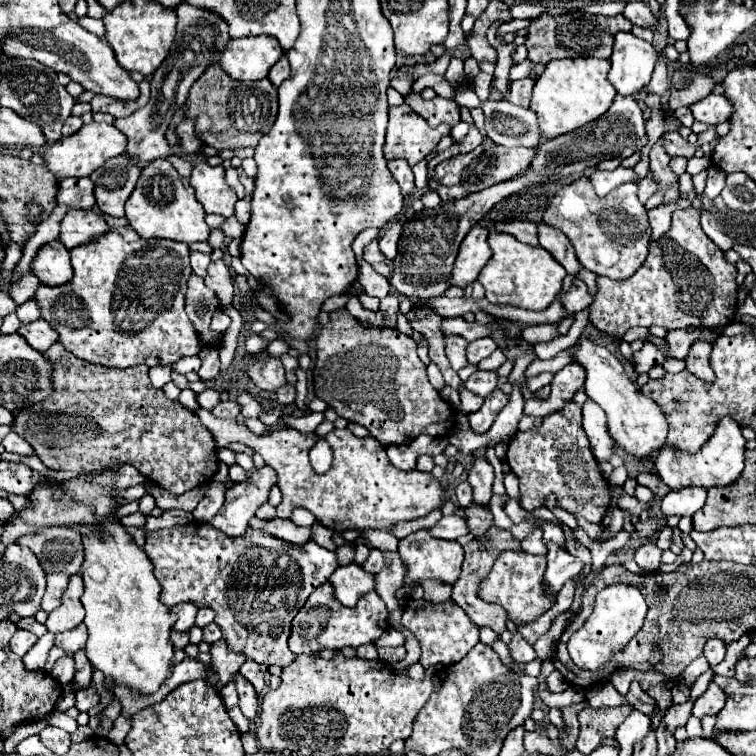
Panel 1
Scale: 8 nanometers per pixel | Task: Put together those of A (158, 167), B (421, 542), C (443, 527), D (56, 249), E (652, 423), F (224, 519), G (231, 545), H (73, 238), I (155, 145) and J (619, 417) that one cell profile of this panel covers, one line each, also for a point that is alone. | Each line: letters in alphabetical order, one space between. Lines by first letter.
A
B
C
D
E J
F
G
H
I

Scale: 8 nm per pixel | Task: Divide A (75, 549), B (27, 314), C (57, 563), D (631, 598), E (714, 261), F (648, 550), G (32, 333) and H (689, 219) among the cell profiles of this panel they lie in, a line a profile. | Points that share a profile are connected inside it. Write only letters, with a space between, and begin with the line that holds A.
A C
B
D
E H
F
G

